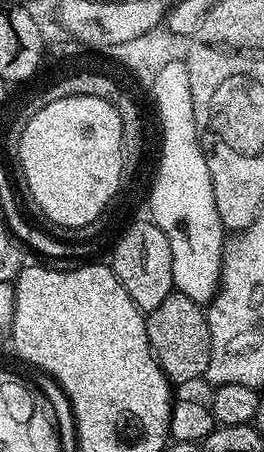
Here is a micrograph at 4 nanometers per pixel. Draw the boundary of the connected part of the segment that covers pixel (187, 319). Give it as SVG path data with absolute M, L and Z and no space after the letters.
M173 291L158 307L150 310L146 317L148 338L156 362L162 367L173 386L179 387L187 381L196 381L205 376L210 363L210 327L208 314L201 302Z

